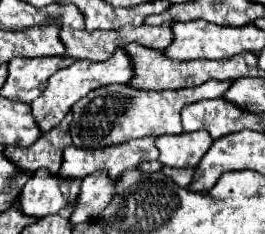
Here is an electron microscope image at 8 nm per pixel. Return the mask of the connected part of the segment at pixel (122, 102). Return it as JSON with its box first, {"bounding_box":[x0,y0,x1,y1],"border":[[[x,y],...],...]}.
{"bounding_box":[70,81,230,149],"border":[[[208,81],[192,89],[162,91],[152,95],[144,91],[132,91],[132,87],[128,85],[106,85],[106,87],[94,89],[72,107],[72,123],[70,123],[72,143],[80,149],[102,149],[102,147],[120,145],[132,139],[142,139],[142,137],[160,137],[166,133],[178,135],[182,133],[180,109],[184,105],[196,103],[202,99],[222,97],[222,93],[228,87],[230,83]]]}

